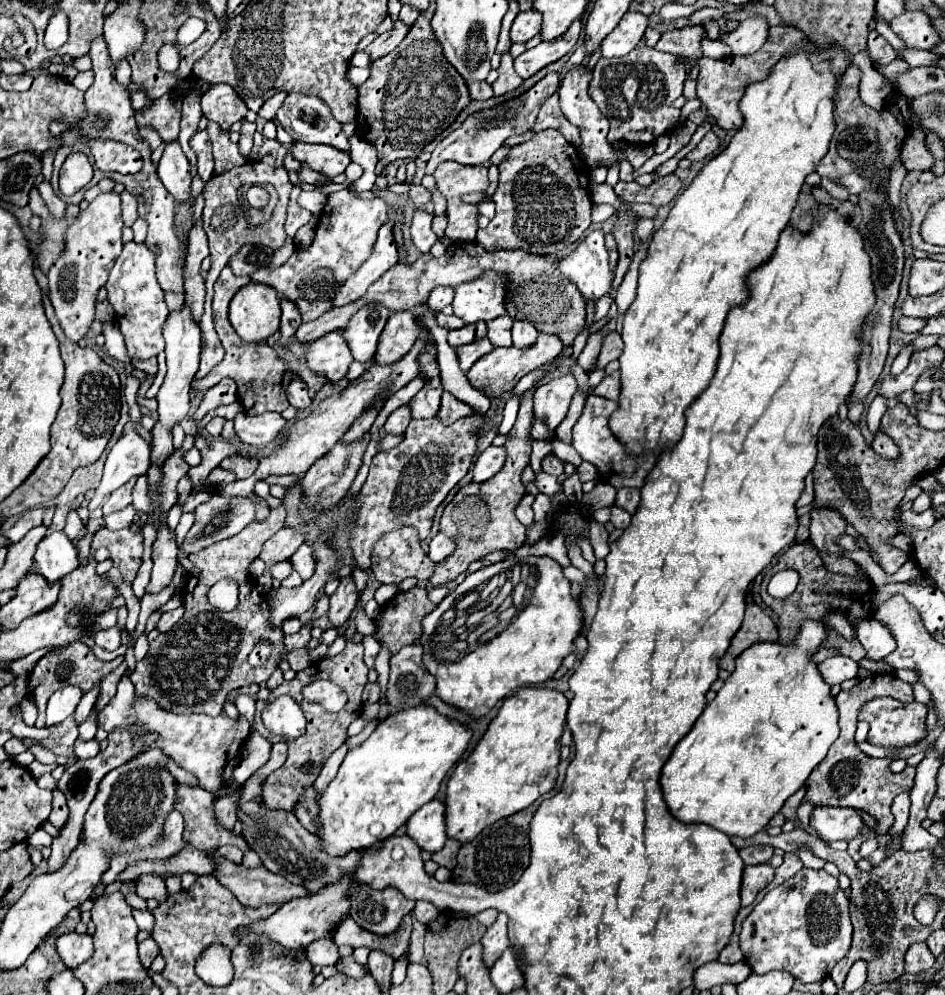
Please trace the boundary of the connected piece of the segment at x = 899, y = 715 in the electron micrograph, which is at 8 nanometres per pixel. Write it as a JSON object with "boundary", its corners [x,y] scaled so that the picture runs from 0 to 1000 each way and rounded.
{"boundary":[[[930,701],[913,711],[913,715],[909,717],[909,723],[917,725],[922,729],[922,733],[917,737],[917,745],[924,749],[930,749],[930,751],[960,751],[960,749],[968,749],[981,741],[981,729],[979,729],[981,711],[970,705],[953,707],[949,703]]]}

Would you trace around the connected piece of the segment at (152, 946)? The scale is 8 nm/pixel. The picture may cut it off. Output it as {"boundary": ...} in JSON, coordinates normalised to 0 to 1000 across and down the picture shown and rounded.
{"boundary":[[[160,942],[147,948],[147,964],[149,964],[149,968],[151,968],[153,974],[160,972],[160,968],[162,968],[162,964],[166,960],[168,960],[168,952],[166,952],[166,948]]]}

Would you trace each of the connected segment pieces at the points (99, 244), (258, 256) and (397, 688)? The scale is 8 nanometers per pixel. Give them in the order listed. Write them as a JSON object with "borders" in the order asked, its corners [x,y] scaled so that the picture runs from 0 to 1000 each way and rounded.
{"borders":[[[[117,192],[107,194],[101,202],[96,202],[94,208],[79,218],[79,222],[71,228],[67,236],[69,250],[65,258],[58,260],[58,264],[54,266],[50,280],[58,317],[75,343],[84,343],[86,339],[90,339],[101,321],[103,292],[113,284],[115,272],[122,260],[128,256],[128,230],[128,200],[124,194]]],[[[257,246],[242,262],[240,266],[247,270],[249,276],[266,276],[272,270],[285,266],[289,252],[278,246]]],[[[433,648],[414,660],[414,680],[407,696],[412,709],[422,713],[437,711],[458,696],[460,680],[448,670],[446,658],[443,648]]]]}

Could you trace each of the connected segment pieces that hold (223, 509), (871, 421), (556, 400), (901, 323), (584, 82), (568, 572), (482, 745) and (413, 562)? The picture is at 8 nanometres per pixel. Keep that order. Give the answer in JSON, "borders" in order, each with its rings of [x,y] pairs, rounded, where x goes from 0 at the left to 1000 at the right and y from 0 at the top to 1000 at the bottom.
{"borders":[[[[225,497],[223,504],[211,508],[206,512],[206,526],[204,526],[204,530],[200,532],[200,536],[196,538],[196,542],[189,548],[194,558],[200,560],[204,556],[208,556],[208,554],[234,544],[234,542],[247,540],[253,534],[257,534],[270,520],[272,504],[274,504],[274,499],[270,499],[270,502],[236,502],[234,497]]],[[[926,399],[924,405],[917,411],[917,429],[920,429],[922,437],[926,437],[930,433],[930,425],[932,425],[932,419],[934,419],[937,413],[939,413],[937,401],[934,399]]],[[[604,377],[587,379],[570,387],[566,393],[566,425],[562,439],[577,443],[583,441],[587,429],[598,421],[606,395],[611,393],[611,383]]],[[[954,318],[950,323],[950,330],[957,335],[974,333],[981,325],[981,321]]],[[[615,65],[615,67],[608,67],[600,73],[600,77],[596,79],[594,83],[594,89],[592,89],[592,97],[594,97],[594,112],[596,116],[615,130],[615,140],[617,140],[617,146],[613,150],[613,156],[615,160],[625,166],[630,162],[636,162],[640,166],[647,166],[651,162],[659,162],[661,156],[657,152],[651,152],[644,144],[642,144],[642,132],[644,132],[644,124],[642,120],[638,118],[638,114],[634,112],[634,108],[630,108],[630,104],[625,104],[623,95],[621,95],[621,87],[623,87],[623,81],[625,81],[625,73]]],[[[603,568],[596,571],[596,576],[601,583],[607,583],[613,586],[615,590],[615,598],[617,598],[620,584],[620,580],[617,575],[614,574],[612,571],[607,570],[606,568]]],[[[553,690],[543,701],[537,701],[528,713],[528,717],[520,723],[515,735],[503,749],[503,753],[486,765],[473,785],[471,795],[471,839],[473,843],[481,843],[488,849],[498,847],[513,831],[553,815],[564,809],[568,801],[583,795],[589,785],[589,769],[592,769],[592,741],[596,737],[598,717],[602,705],[596,696],[570,690]]],[[[439,530],[407,536],[395,550],[393,574],[401,586],[424,586],[431,580],[454,582],[460,566],[446,552]]]]}

